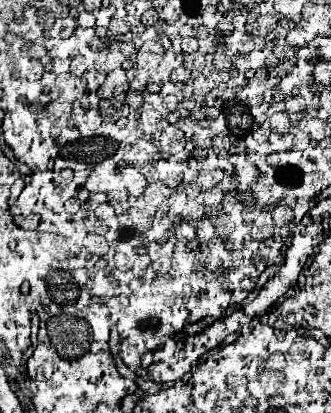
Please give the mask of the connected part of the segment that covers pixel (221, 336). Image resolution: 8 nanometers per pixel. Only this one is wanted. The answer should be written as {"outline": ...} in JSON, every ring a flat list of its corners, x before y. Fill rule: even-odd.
{"outline":[[224,319,217,320,198,335,200,335,200,343,204,343,202,339,212,339,212,343,214,343,214,347,206,345,206,347,210,347,210,349,206,349,206,353,219,346,228,335],[202,335,208,335,208,337,202,337]]}

